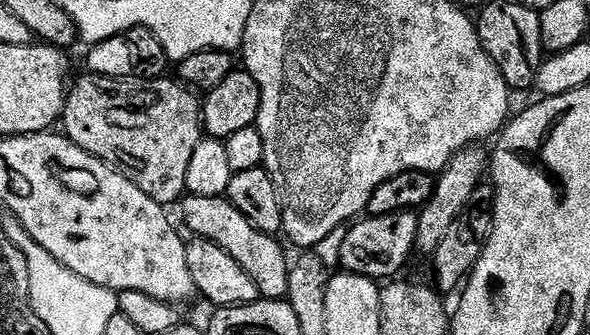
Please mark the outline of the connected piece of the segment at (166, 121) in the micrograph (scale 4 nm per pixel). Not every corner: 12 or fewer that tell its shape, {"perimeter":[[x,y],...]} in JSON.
{"perimeter":[[84,73],[63,134],[175,204],[201,100],[161,77]]}

